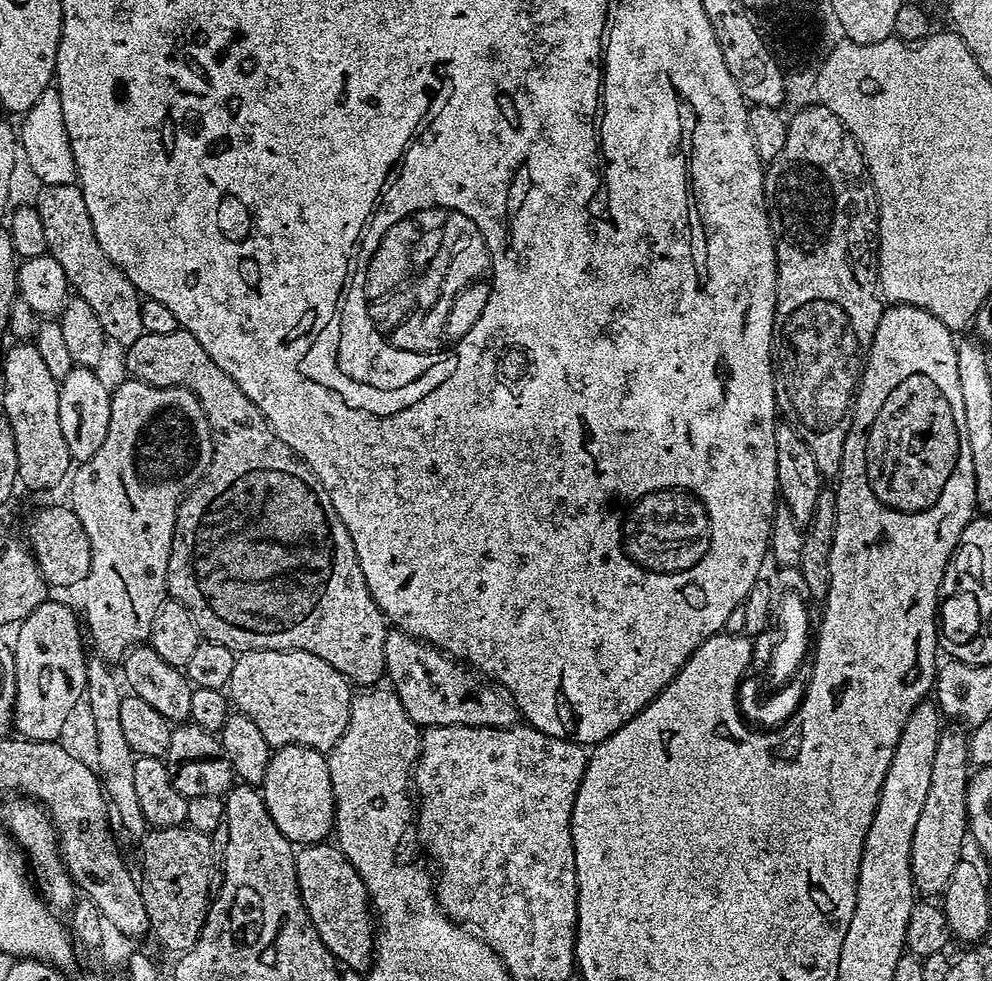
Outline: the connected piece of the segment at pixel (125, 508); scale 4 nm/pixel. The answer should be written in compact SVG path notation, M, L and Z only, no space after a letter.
M128 378L125 381L125 384L118 385L111 393L110 430L106 430L106 439L103 440L102 447L98 449L98 454L94 454L94 458L83 461L70 476L70 485L72 484L70 507L73 514L78 518L78 522L82 522L82 530L86 530L86 538L90 542L90 550L92 551L90 570L86 574L82 585L82 591L84 591L84 616L82 612L82 620L86 625L86 636L91 647L92 644L96 647L95 655L107 662L123 661L131 648L143 645L147 641L150 626L154 622L154 614L158 614L160 604L166 598L168 558L172 545L172 534L176 525L176 512L180 509L180 501L184 499L189 490L195 488L203 480L204 475L208 472L208 467L212 464L212 431L195 394L185 388L150 386L135 378Z

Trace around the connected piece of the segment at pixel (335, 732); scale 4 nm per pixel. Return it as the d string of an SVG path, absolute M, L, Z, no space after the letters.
M302 650L241 652L230 670L226 695L231 707L241 712L266 738L272 749L291 744L329 753L350 722L354 688L330 662Z

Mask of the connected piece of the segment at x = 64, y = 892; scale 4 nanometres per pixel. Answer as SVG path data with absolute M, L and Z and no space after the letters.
M12 798L9 801L4 808L2 824L7 828L9 836L15 840L16 847L24 853L41 900L53 910L71 909L78 900L78 889L72 883L72 875L60 861L60 849L56 842L52 821L48 819L44 809L35 800Z

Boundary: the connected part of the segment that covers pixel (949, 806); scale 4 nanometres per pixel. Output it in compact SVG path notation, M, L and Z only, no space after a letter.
M948 730L941 731L940 741L934 750L934 766L930 770L930 790L926 790L926 802L922 802L922 814L918 814L918 823L914 826L914 834L910 842L910 870L912 871L912 882L917 893L920 892L936 892L936 894L943 893L944 888L950 882L950 874L954 874L954 866L962 858L960 852L964 848L964 840L966 844L966 827L968 825L967 808L964 802L964 791L968 786L968 777L970 775L970 765L968 763L968 736L960 732L948 732Z

